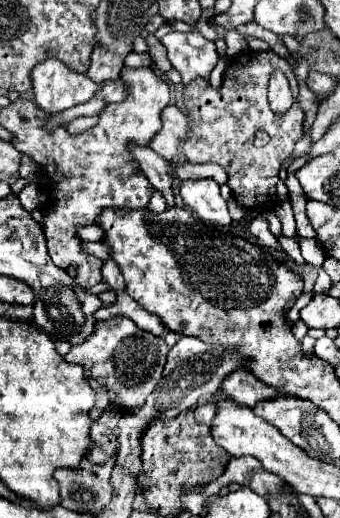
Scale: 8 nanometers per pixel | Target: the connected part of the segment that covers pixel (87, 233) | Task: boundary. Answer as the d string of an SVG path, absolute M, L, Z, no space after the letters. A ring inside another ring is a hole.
M82 226L78 228L78 237L82 241L100 242L104 236L104 232L98 226Z

